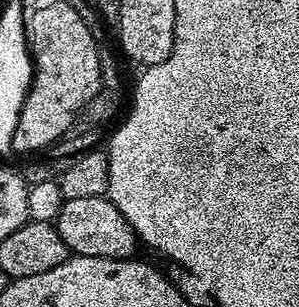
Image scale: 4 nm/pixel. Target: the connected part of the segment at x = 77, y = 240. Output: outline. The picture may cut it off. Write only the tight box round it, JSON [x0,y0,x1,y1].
[55,196,139,261]

